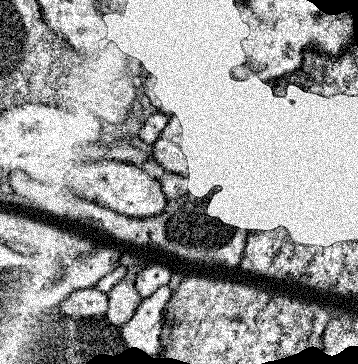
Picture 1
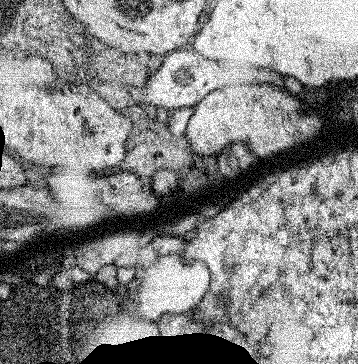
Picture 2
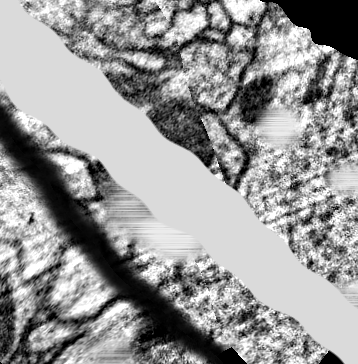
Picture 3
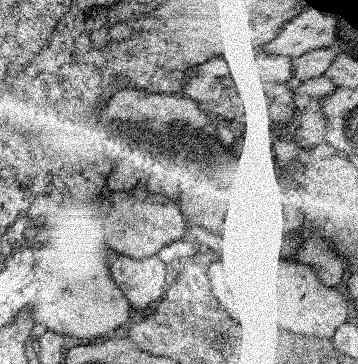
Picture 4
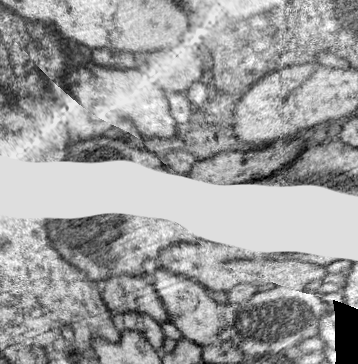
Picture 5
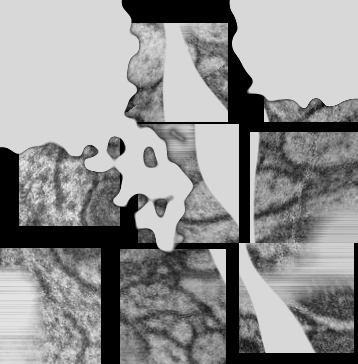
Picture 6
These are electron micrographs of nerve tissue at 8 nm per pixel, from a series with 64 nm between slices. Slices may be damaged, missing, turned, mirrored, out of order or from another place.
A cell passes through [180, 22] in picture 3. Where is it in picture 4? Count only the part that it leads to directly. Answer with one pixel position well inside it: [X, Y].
[312, 130]

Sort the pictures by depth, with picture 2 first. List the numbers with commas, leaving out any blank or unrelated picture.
2, 5, 6, 1, 4, 3

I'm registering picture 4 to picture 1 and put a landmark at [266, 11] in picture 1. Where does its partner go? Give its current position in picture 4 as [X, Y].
[12, 311]

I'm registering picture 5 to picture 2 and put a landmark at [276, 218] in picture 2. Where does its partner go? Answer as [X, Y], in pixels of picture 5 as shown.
[22, 278]

